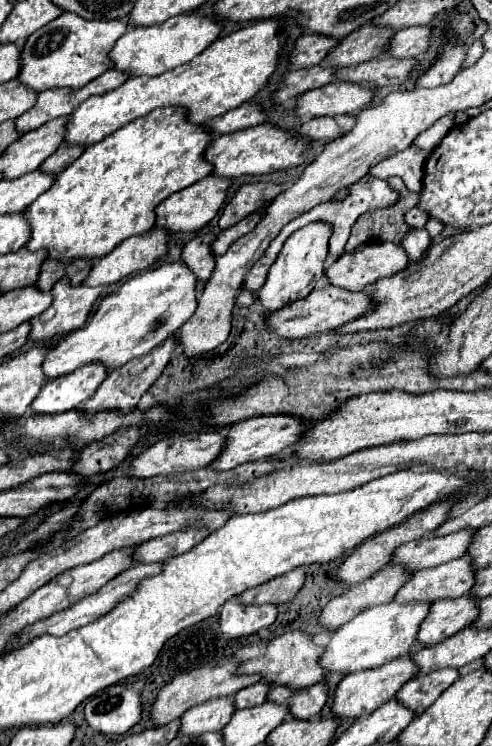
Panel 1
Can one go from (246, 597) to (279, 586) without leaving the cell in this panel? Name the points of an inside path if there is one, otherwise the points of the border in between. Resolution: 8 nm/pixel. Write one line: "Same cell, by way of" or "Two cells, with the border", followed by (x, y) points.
Same cell, by way of (249, 594)

